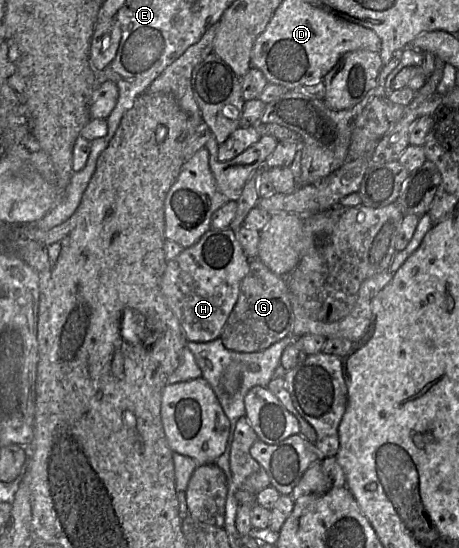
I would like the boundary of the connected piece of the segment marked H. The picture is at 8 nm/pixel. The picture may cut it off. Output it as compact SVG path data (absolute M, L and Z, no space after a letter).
M227 228L209 229L195 244L167 261L161 292L188 341L209 342L220 337L237 302L249 260L235 236L235 230Z

